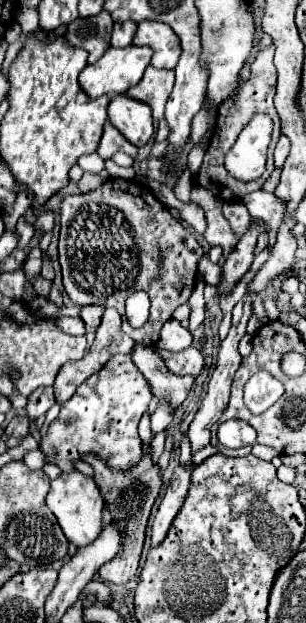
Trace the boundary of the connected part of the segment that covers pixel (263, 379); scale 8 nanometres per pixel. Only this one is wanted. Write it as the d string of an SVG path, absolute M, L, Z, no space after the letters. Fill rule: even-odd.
M256 373L244 387L244 401L252 413L262 413L284 395L284 385L270 373Z

